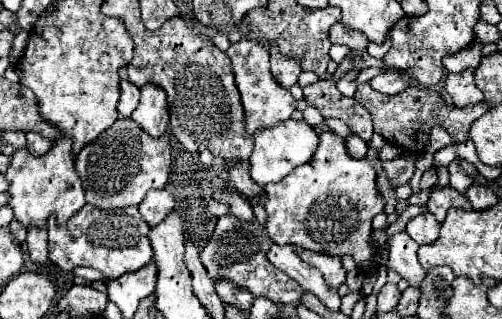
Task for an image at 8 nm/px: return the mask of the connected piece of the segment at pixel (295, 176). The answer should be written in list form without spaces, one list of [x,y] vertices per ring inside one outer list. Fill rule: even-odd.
[[[333,131],[319,135],[319,147],[313,159],[293,169],[279,183],[265,187],[267,195],[267,233],[275,243],[299,245],[325,255],[351,255],[357,269],[373,271],[377,267],[371,245],[371,219],[383,211],[383,197],[375,187],[375,169],[369,161],[353,159],[345,151],[345,141]]]

